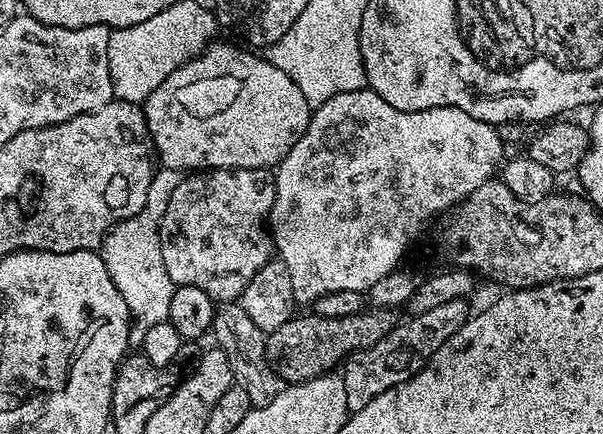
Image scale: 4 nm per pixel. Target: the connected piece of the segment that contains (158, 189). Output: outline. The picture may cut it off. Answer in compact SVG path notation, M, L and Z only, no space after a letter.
M157 167L152 173L150 191L146 194L146 206L142 206L134 218L117 222L98 245L102 262L114 286L118 286L118 294L122 294L122 299L126 301L130 317L128 339L136 346L139 346L142 338L146 338L146 330L150 330L150 326L158 326L158 322L167 320L170 314L170 298L177 285L172 283L170 274L166 274L166 262L162 262L160 223L181 179L181 169Z

